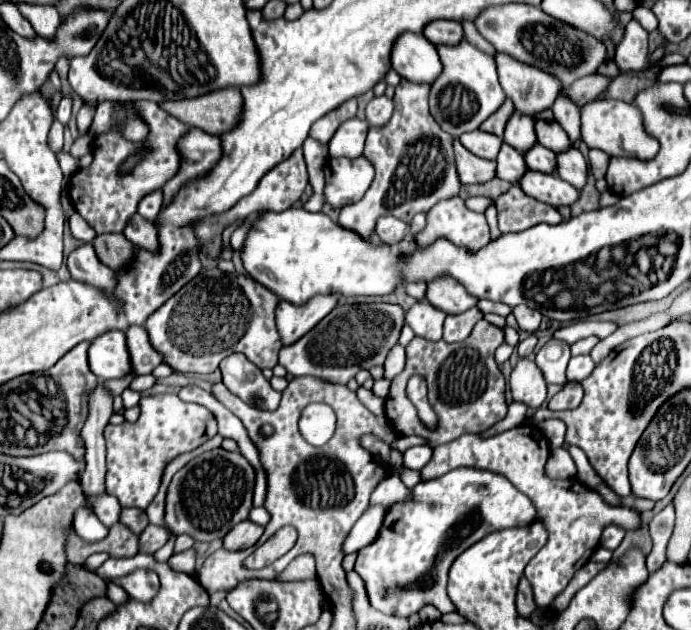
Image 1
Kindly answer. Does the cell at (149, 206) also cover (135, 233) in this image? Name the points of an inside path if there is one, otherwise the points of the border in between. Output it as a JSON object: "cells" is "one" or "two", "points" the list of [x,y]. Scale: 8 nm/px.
{"cells":"two","points":[[137,212],[142,217],[144,217],[144,219],[150,220],[150,223],[156,224]]}

